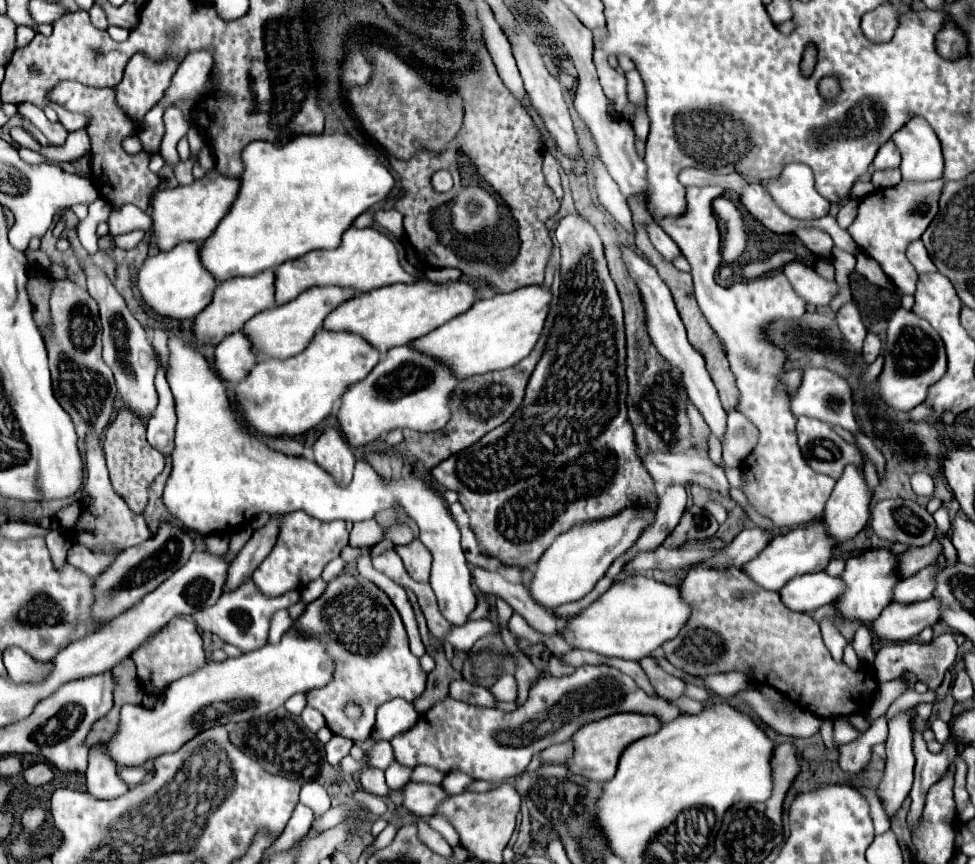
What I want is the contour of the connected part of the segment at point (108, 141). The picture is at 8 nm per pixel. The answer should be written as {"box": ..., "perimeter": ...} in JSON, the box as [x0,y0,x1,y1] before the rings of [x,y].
{"box":[48,81,160,211],"perimeter":[[[62,81],[60,85],[56,85],[52,89],[52,93],[48,97],[68,111],[88,115],[86,131],[90,135],[92,153],[94,153],[90,177],[92,177],[94,185],[98,187],[100,195],[116,207],[120,207],[124,203],[132,203],[132,205],[140,207],[142,211],[146,211],[146,207],[150,205],[150,197],[160,183],[160,177],[148,169],[148,161],[150,161],[148,153],[138,153],[138,155],[124,153],[122,140],[128,135],[136,135],[138,125],[134,121],[128,121],[128,117],[124,117],[124,113],[120,113],[112,105],[114,89],[94,89],[94,87],[86,87],[78,81]]]}

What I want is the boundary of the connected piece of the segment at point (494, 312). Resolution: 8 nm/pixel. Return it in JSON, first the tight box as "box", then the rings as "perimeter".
{"box":[410,285,550,379],"perimeter":[[[542,285],[520,287],[510,293],[498,293],[490,299],[476,301],[462,315],[454,317],[452,321],[444,323],[428,335],[414,339],[410,347],[446,365],[458,379],[496,369],[508,369],[522,361],[522,357],[526,357],[536,345],[544,319],[548,315],[548,303],[550,291]]]}

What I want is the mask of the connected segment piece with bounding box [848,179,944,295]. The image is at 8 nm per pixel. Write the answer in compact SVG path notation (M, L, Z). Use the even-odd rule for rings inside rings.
M900 181L896 187L876 189L876 193L866 195L860 201L858 215L854 223L848 227L848 233L858 243L858 247L876 259L882 271L892 279L892 283L908 295L914 295L918 273L912 263L906 259L906 247L910 241L920 239L920 235L930 225L936 215L936 201L940 197L940 185L944 181Z

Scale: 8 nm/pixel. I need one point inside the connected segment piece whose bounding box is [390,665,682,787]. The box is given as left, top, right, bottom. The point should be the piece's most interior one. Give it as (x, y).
(490, 745)

